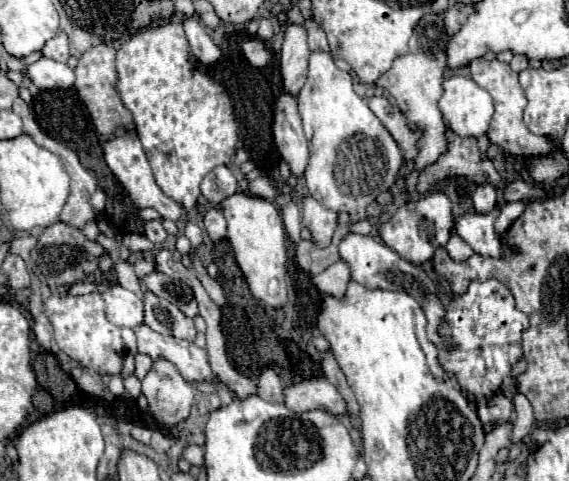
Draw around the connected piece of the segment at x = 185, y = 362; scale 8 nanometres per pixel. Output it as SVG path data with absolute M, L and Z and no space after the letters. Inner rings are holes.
M139 324L135 328L135 336L137 336L137 352L147 354L151 360L157 358L169 360L187 382L197 380L215 382L207 362L207 352L197 348L193 342L159 334L151 330L147 324Z

